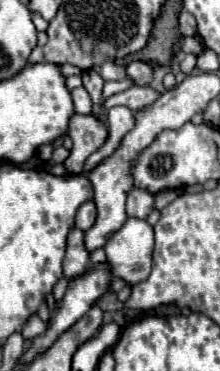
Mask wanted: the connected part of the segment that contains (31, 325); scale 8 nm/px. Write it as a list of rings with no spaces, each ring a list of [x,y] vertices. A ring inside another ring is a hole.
[[[32,315],[28,318],[21,331],[25,340],[32,340],[45,331],[46,324],[38,315]]]

